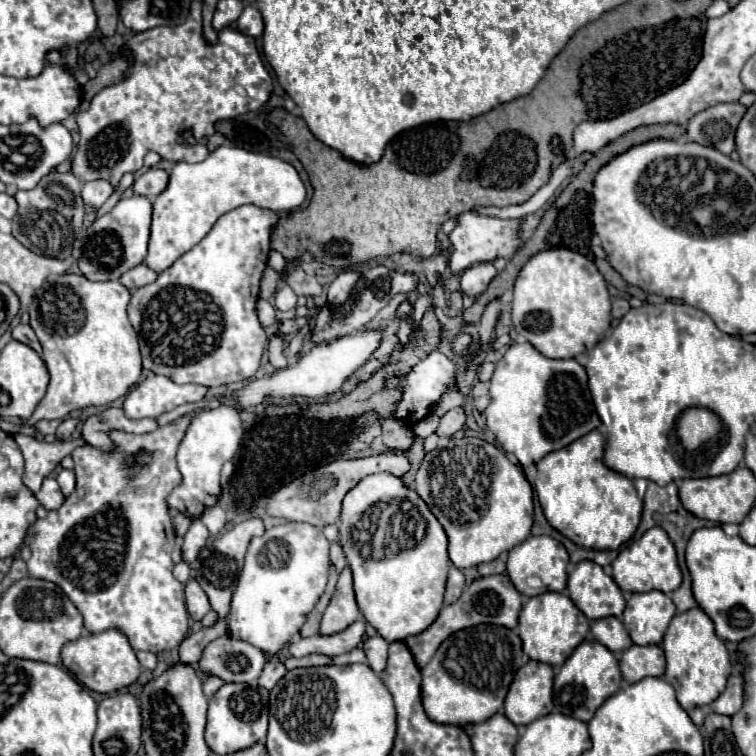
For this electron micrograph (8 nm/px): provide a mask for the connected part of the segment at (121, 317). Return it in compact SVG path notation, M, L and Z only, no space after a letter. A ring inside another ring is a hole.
M62 274L54 284L44 284L36 292L34 302L28 306L28 314L30 326L34 328L44 350L42 358L50 372L50 384L25 425L34 426L42 418L62 420L74 410L82 410L86 406L106 406L128 394L142 372L138 334L134 332L126 314L128 302L130 292L120 282L92 282L82 274Z

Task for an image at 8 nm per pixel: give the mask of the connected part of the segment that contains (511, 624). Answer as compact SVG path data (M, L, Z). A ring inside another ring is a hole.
M484 576L474 580L458 598L458 602L444 606L438 614L438 618L434 620L434 624L430 624L430 628L426 628L424 632L416 634L416 636L408 636L404 640L404 644L410 648L416 664L420 668L424 668L430 658L434 656L434 652L438 650L438 646L454 632L462 630L462 628L470 628L474 624L498 624L504 628L516 628L518 624L518 614L522 608L522 598L518 594L518 590L514 588L514 584L508 580L508 576Z

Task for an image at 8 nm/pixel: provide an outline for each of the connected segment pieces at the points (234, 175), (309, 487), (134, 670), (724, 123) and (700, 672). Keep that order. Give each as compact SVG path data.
M220 146L206 160L188 164L178 162L170 172L168 186L154 200L152 232L144 264L154 272L164 272L182 254L194 248L214 226L214 222L244 204L254 204L274 212L296 210L306 200L306 188L298 172L284 160L250 152L238 146Z
M386 452L362 460L336 460L328 466L322 466L314 472L308 472L278 490L274 490L266 500L266 514L272 518L286 518L294 522L308 522L312 526L326 526L332 524L340 514L340 502L344 494L356 486L364 476L374 472L390 472L394 476L404 476L410 470L410 462L402 452Z
M118 630L88 634L88 636L82 636L74 642L64 644L62 664L76 676L78 682L82 682L86 688L100 692L100 694L118 692L122 688L134 684L140 676L140 662L136 658L134 650L130 648L126 636Z
M740 102L732 104L716 104L704 112L698 112L688 122L688 140L714 146L724 154L730 154L734 144L736 128L746 112L746 106Z
M692 608L672 618L664 634L662 648L666 654L664 680L674 686L676 698L684 710L708 706L724 692L726 680L732 672L730 656L724 642L714 634L712 620L700 608Z

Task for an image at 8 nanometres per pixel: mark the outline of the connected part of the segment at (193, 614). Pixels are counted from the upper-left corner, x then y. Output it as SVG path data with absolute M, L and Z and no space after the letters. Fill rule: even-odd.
M188 580L188 584L186 584L186 608L188 608L188 614L192 620L202 620L204 614L210 612L208 596L196 580Z

